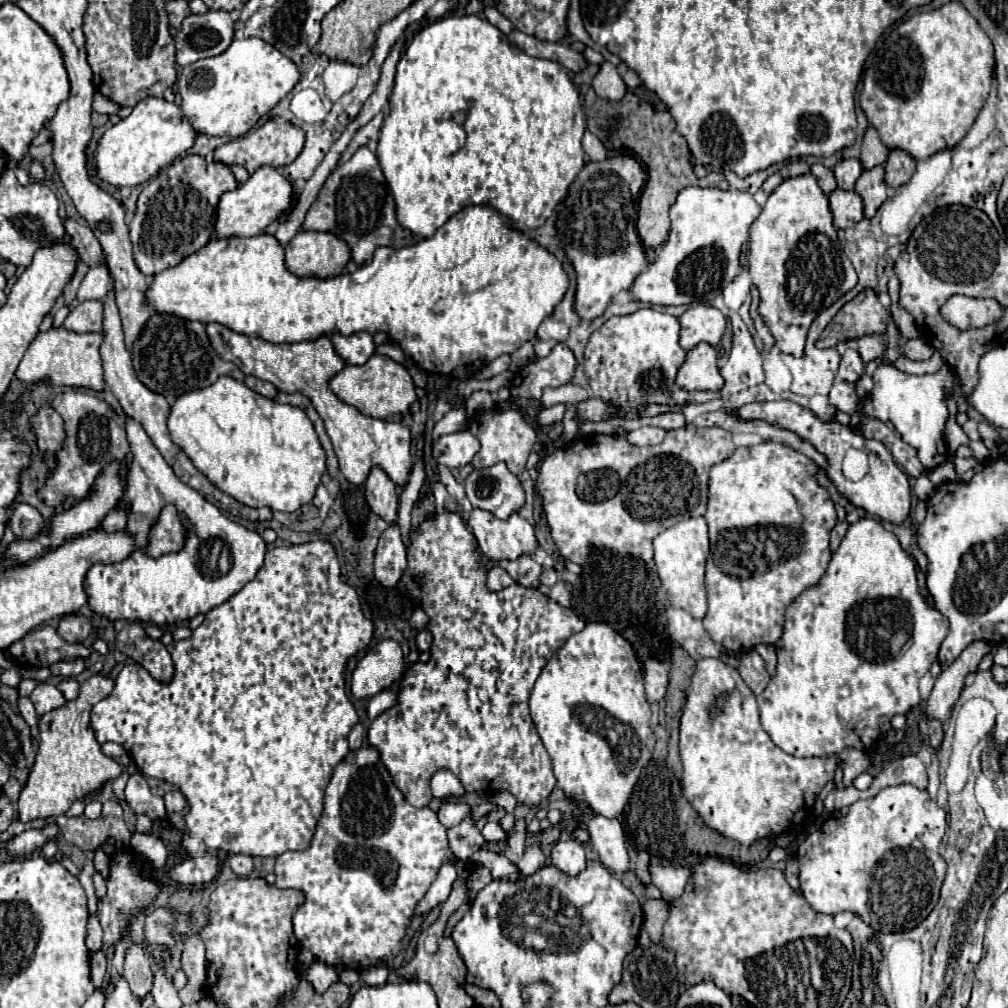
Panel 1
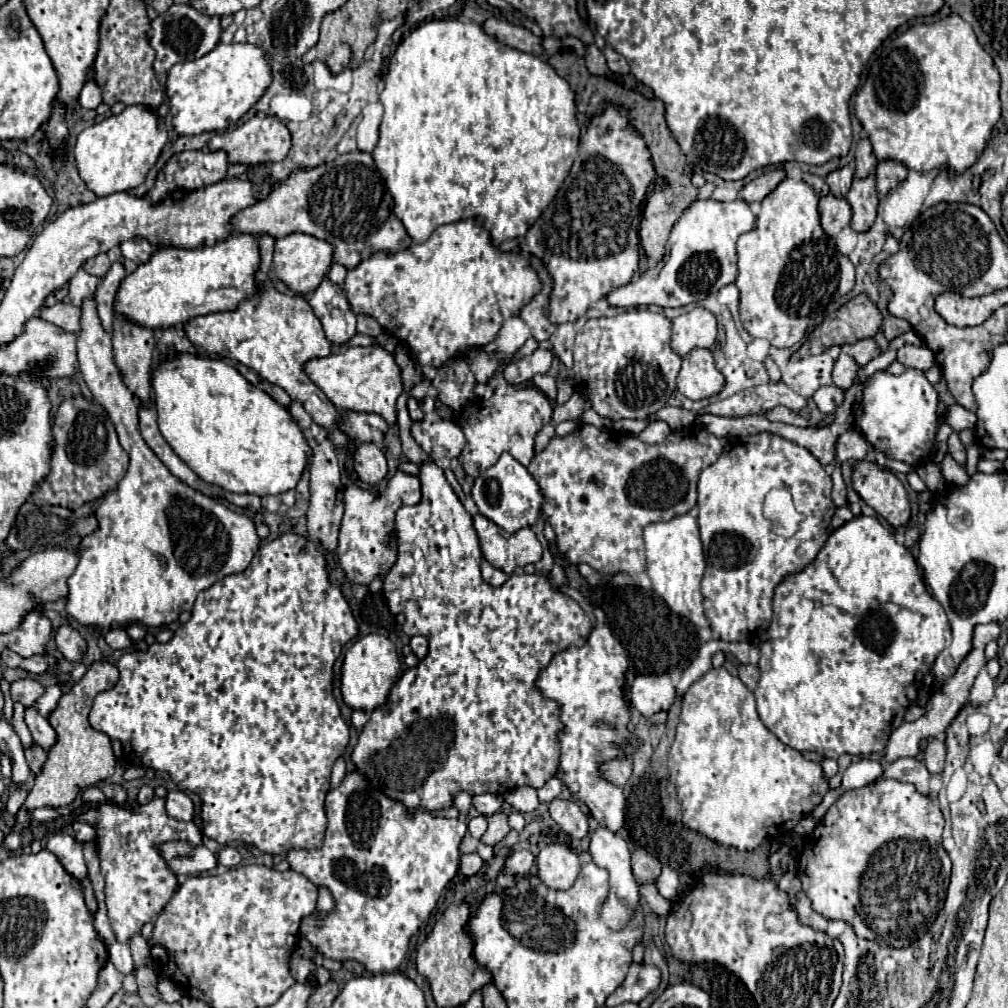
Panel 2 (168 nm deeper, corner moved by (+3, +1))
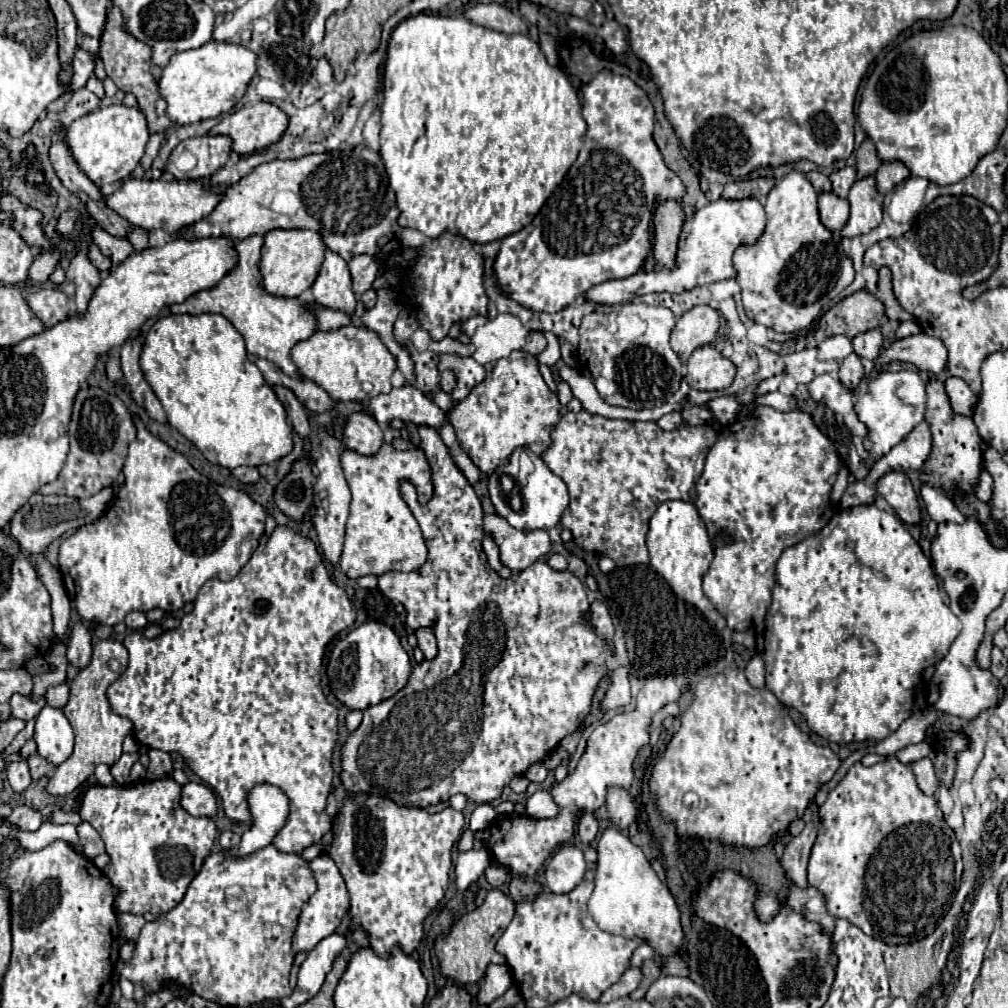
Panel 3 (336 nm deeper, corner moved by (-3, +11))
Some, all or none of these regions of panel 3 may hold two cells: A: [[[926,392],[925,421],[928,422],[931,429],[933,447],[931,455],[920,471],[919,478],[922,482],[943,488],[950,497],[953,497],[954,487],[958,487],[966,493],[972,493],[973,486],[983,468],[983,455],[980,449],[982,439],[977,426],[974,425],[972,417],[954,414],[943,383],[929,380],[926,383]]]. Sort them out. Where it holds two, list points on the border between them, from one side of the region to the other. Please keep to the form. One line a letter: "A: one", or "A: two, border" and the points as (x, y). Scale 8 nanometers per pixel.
A: one

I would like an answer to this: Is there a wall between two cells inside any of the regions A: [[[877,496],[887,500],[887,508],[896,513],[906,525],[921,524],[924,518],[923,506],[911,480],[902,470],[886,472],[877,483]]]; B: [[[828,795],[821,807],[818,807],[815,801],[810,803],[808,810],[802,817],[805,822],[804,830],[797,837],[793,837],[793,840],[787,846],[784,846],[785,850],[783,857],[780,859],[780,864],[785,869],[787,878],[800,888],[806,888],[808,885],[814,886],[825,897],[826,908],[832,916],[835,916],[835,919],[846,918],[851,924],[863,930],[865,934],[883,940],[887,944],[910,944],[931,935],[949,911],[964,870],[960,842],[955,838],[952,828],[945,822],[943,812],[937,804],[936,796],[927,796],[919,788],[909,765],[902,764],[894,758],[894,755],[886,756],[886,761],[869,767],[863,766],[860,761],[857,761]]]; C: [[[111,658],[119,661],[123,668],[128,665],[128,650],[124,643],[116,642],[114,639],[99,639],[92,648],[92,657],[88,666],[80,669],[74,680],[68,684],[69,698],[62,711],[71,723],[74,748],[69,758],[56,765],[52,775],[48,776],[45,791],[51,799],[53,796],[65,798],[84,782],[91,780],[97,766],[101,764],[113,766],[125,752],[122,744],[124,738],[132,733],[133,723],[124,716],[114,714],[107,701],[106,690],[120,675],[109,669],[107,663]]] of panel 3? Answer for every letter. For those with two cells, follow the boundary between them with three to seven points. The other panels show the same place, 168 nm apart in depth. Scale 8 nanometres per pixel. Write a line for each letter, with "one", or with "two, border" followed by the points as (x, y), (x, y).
A: one
B: two, border (818, 807), (819, 823), (807, 862), (808, 884)
C: one

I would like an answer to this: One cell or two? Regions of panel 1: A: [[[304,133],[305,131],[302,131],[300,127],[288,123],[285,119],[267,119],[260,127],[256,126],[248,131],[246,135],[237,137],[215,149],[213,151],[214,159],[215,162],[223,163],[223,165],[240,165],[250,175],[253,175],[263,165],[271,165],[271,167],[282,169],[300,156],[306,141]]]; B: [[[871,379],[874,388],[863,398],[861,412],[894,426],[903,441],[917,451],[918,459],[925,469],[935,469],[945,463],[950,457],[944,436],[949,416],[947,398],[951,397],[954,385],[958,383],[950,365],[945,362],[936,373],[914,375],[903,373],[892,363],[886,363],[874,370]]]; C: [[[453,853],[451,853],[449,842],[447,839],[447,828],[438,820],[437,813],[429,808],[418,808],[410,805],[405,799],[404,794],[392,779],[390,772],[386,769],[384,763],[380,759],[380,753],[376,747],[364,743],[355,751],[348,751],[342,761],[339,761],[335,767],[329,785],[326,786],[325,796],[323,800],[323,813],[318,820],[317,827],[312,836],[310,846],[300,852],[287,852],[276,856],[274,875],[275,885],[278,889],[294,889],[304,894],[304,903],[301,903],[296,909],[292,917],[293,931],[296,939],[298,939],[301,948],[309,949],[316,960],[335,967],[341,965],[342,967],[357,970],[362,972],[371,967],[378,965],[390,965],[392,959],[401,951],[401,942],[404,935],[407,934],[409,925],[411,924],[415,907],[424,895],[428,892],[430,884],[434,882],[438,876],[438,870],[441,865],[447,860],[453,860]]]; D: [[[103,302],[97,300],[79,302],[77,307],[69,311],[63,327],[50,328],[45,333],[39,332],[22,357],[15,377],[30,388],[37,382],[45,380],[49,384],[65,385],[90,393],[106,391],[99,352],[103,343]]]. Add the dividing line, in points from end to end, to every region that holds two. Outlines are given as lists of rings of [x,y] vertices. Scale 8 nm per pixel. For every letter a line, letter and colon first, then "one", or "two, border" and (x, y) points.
A: one
B: one
C: one
D: two, border (62, 327), (80, 333), (92, 331), (102, 333)

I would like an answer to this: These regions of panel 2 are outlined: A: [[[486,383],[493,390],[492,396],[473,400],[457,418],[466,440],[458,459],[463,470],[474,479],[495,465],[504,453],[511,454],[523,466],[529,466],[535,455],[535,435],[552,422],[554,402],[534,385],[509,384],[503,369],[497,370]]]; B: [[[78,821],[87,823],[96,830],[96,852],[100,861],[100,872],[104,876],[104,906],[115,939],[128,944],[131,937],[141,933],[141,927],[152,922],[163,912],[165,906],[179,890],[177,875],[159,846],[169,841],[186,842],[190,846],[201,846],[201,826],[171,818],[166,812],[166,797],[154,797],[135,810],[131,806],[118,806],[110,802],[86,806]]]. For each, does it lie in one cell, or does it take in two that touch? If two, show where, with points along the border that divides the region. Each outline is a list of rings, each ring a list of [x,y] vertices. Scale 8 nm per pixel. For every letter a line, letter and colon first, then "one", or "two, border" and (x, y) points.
A: one
B: one

